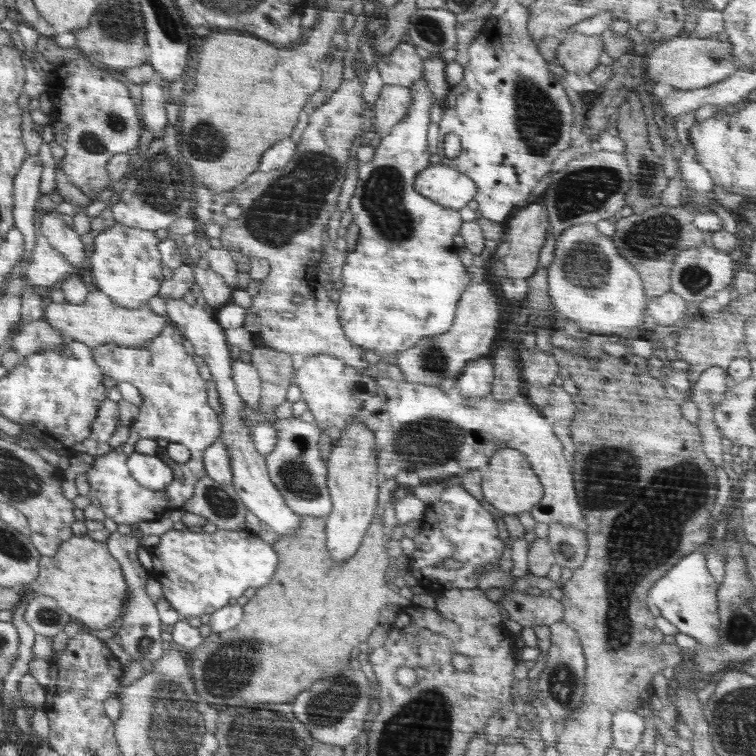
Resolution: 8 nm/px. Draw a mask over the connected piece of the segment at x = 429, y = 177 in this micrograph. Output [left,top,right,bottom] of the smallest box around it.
[416,163,477,210]

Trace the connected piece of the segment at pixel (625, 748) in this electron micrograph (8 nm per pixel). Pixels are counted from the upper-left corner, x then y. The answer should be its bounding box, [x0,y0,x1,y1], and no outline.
[613,710,645,753]

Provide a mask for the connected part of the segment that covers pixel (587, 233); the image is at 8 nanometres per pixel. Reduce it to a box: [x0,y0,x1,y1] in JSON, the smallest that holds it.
[547,224,649,339]

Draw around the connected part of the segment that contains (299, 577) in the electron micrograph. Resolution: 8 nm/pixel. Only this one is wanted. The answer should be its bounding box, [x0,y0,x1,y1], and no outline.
[189,516,402,713]

